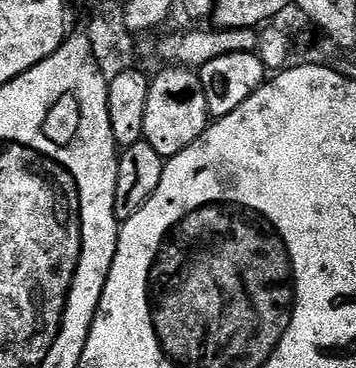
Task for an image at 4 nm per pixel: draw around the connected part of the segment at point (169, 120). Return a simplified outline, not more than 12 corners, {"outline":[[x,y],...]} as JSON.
{"outline":[[198,71],[151,80],[143,139],[176,156],[207,128]]}

